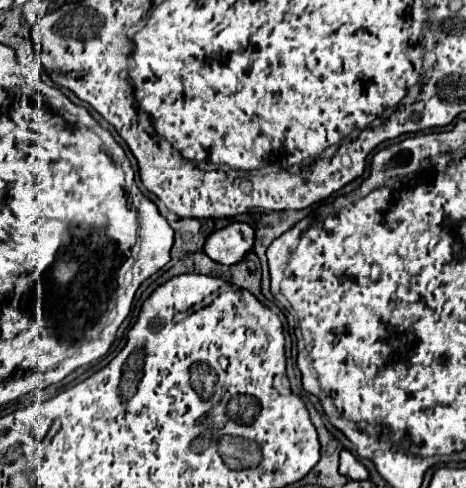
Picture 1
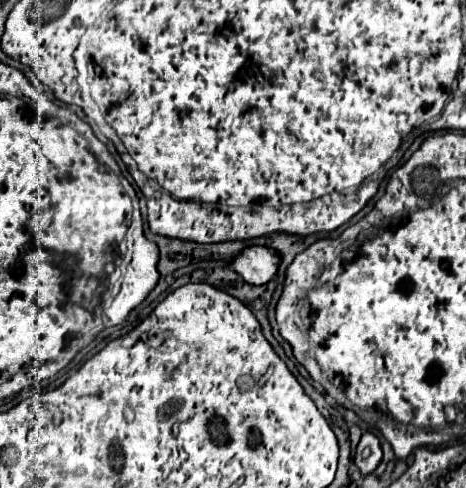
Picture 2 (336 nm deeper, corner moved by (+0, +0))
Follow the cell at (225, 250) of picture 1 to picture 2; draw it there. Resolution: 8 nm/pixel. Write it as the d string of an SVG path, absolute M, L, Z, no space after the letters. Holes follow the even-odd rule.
M250 246L244 252L240 252L240 256L236 256L236 264L232 266L248 284L262 286L276 278L280 256L272 248Z

